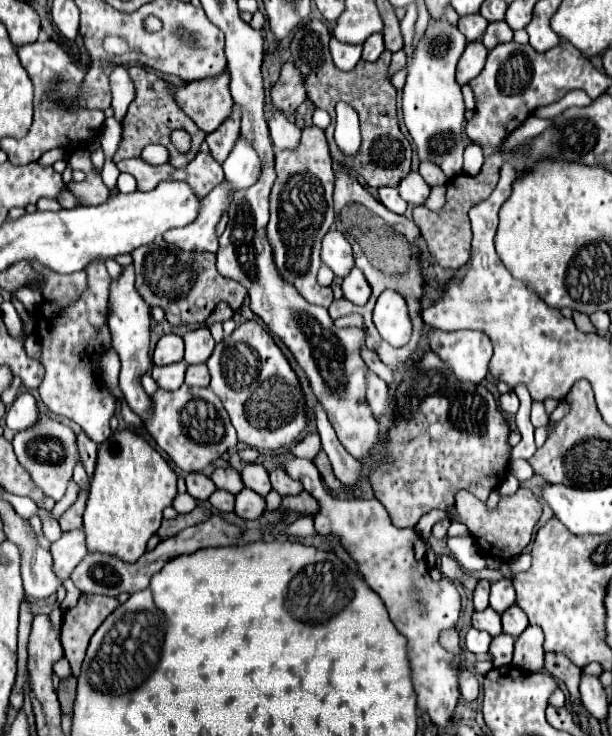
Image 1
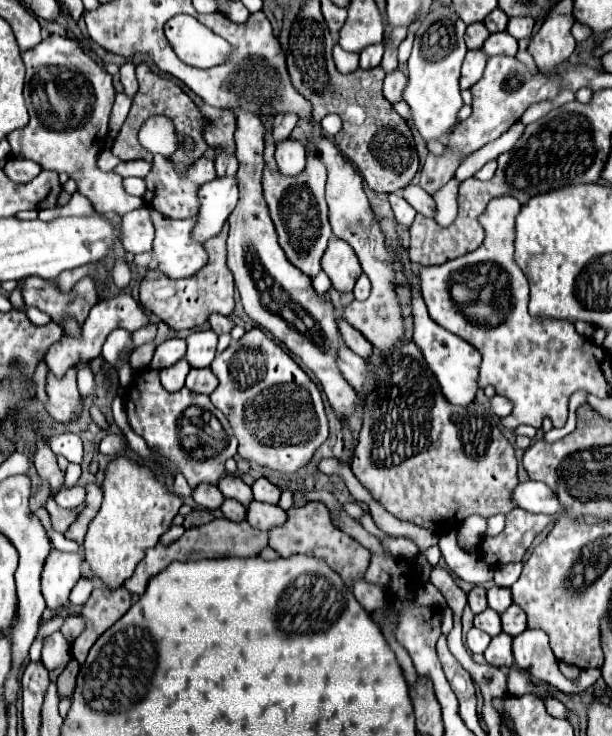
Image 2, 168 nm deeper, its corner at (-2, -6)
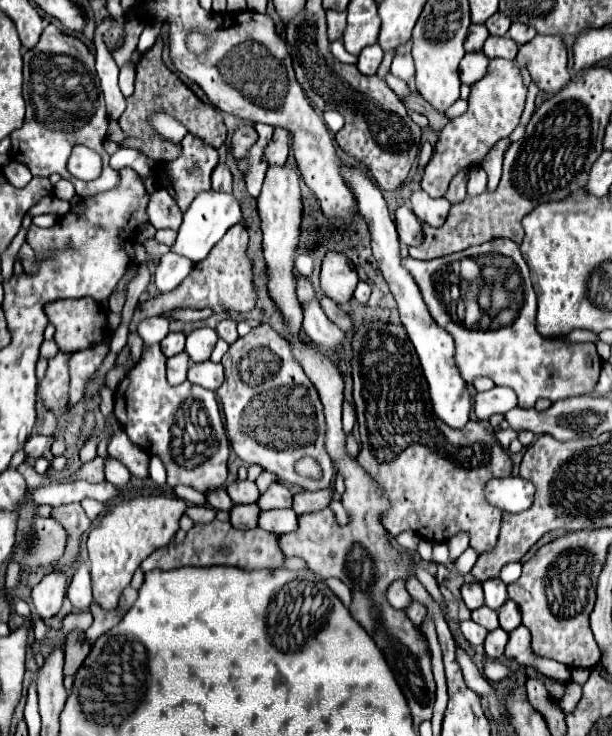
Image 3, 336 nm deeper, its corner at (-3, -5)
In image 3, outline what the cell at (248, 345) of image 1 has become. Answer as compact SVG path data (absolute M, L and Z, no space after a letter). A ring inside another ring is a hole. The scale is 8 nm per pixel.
M259 324L247 336L237 338L229 346L221 364L225 366L225 382L217 392L233 452L247 466L259 464L261 468L275 472L285 482L301 486L303 490L327 488L333 478L333 462L323 446L323 406L315 386L291 356L287 340L269 324ZM303 456L311 456L321 464L321 480L301 478L293 470L293 464Z

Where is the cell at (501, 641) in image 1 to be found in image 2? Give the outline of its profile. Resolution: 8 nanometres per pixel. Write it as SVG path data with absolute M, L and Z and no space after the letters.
M500 633L498 637L494 637L484 653L486 661L494 667L512 667L514 659L512 659L512 637L506 633Z

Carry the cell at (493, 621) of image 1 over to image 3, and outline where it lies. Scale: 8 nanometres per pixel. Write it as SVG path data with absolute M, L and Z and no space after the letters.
M481 606L481 608L473 610L473 612L471 612L471 618L473 618L473 622L485 626L487 630L495 630L495 628L499 628L497 612L491 610L491 608L487 608L487 606Z

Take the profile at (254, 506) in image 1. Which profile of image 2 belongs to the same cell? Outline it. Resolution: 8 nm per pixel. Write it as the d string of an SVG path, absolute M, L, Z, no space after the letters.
M252 501L248 505L246 521L254 529L268 531L270 527L282 525L286 521L286 511L282 511L278 505L268 505L268 503L262 503L262 501Z

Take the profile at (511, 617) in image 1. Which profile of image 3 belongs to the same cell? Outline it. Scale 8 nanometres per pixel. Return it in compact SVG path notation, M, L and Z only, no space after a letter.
M507 600L499 610L499 626L505 630L505 632L511 632L515 630L519 624L521 624L521 612L519 612L519 606L513 602L513 600Z

